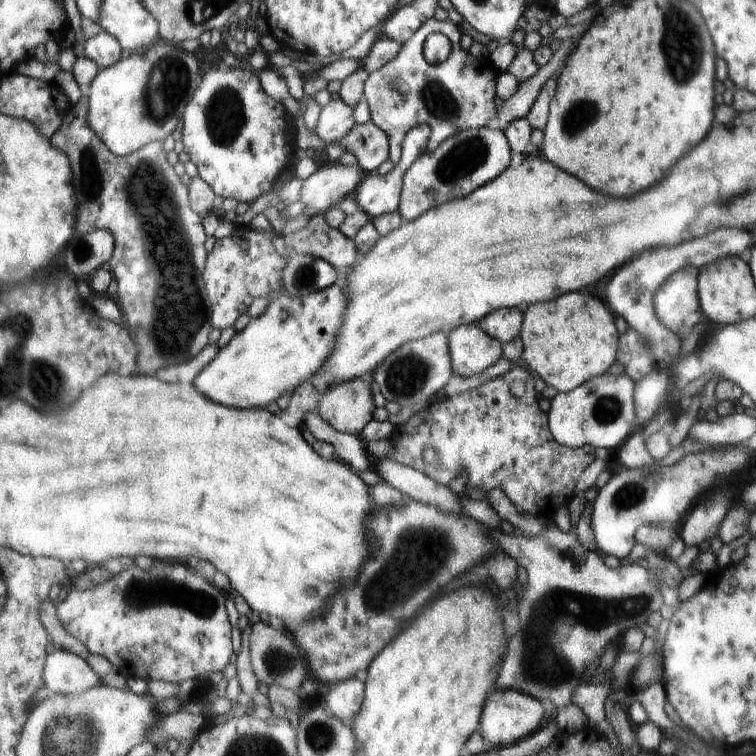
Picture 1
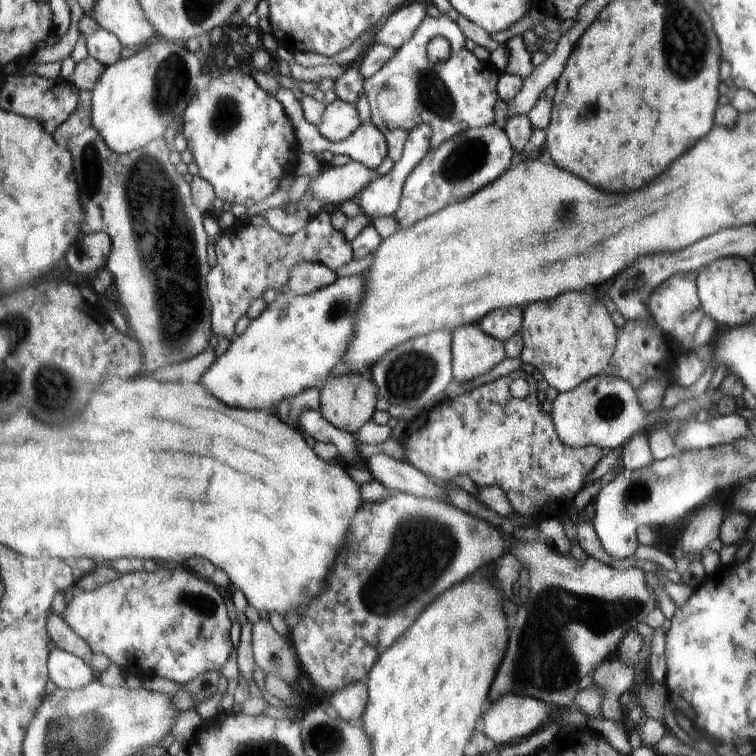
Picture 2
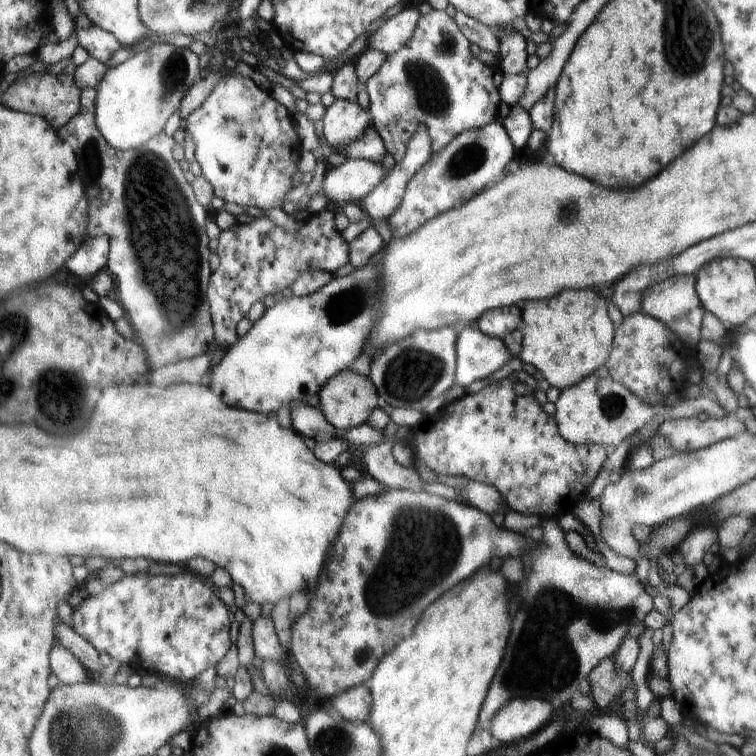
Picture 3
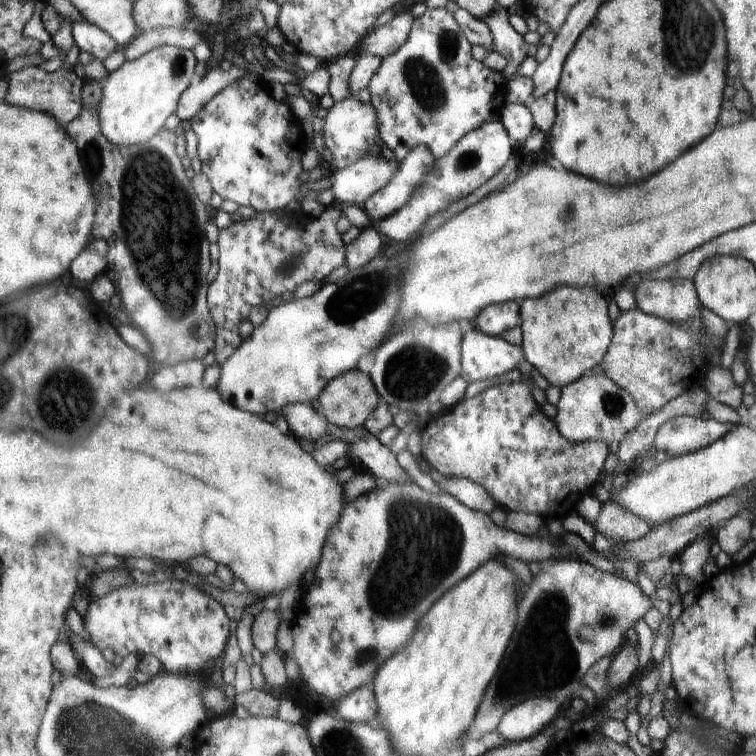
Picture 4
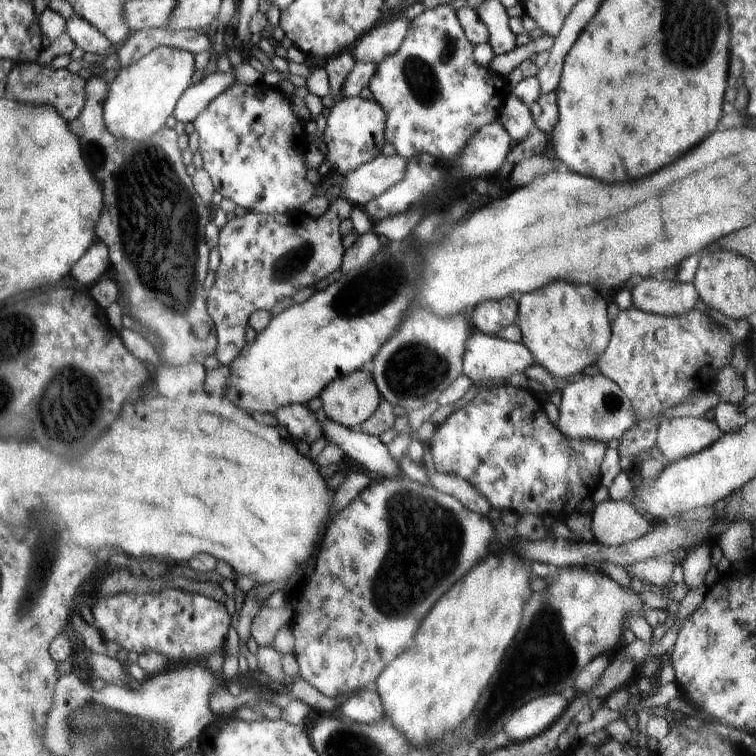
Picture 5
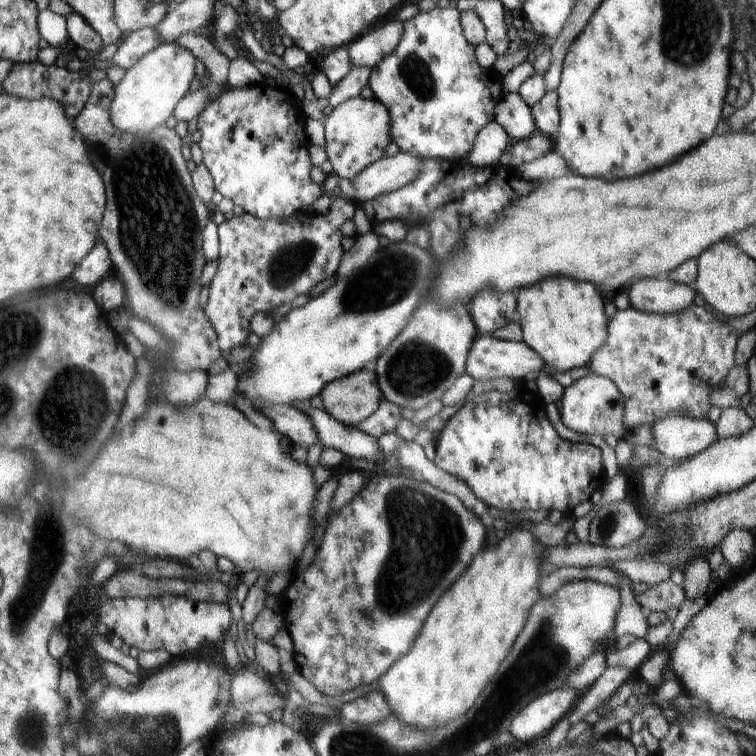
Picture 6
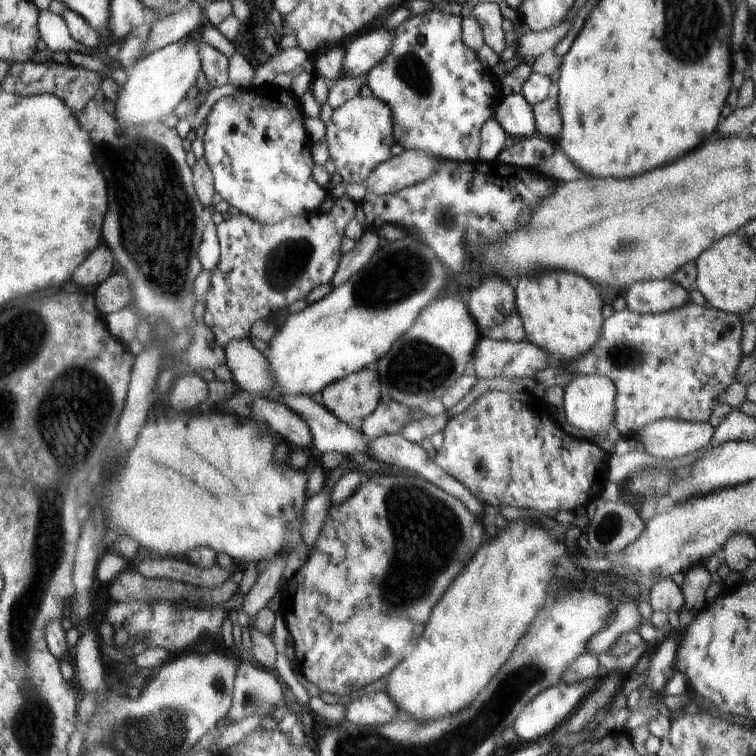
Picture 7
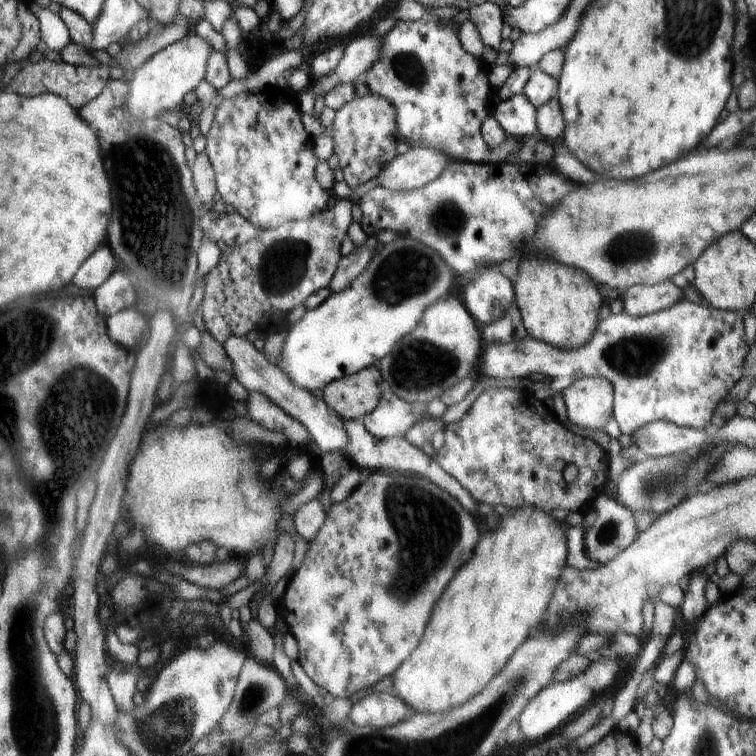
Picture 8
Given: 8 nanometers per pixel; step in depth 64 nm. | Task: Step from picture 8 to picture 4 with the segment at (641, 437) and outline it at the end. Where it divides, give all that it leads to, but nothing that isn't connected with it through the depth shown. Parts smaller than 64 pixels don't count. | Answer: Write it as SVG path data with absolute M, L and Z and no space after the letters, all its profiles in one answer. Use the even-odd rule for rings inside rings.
M679 416L667 420L660 426L655 436L654 451L660 451L666 454L669 458L688 454L689 452L696 452L701 448L710 446L713 442L720 440L722 436L728 434L728 430L732 430L733 426L718 422L714 418L706 418L693 416Z

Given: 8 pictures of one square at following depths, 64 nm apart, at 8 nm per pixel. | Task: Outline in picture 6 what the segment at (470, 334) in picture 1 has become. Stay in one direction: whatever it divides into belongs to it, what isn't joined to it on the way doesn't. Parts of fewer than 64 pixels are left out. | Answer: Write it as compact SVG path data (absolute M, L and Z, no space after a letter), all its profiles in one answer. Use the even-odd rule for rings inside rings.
M479 334L472 343L466 360L465 374L476 380L494 380L494 378L522 378L533 377L536 372L543 368L545 361L540 354L535 354L524 341L505 341L495 339L491 334Z

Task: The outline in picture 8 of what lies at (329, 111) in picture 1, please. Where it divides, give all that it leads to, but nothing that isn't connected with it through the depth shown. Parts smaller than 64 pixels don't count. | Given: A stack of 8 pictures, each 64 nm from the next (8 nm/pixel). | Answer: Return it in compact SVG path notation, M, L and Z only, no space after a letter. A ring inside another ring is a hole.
M369 92L362 98L354 97L335 112L332 122L334 154L338 156L339 167L344 174L344 181L352 190L379 176L392 162L396 154L399 139L396 134L396 112L394 106L384 98Z

